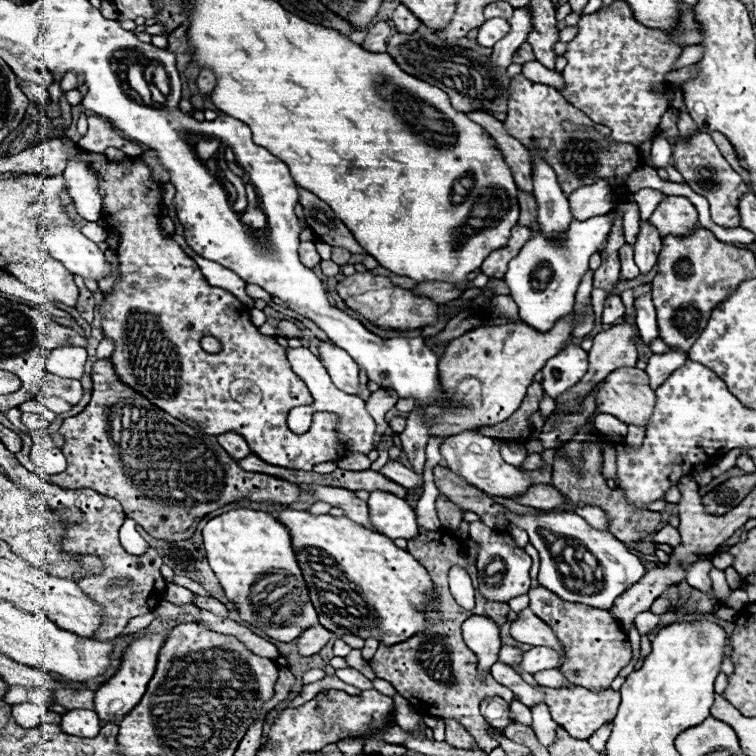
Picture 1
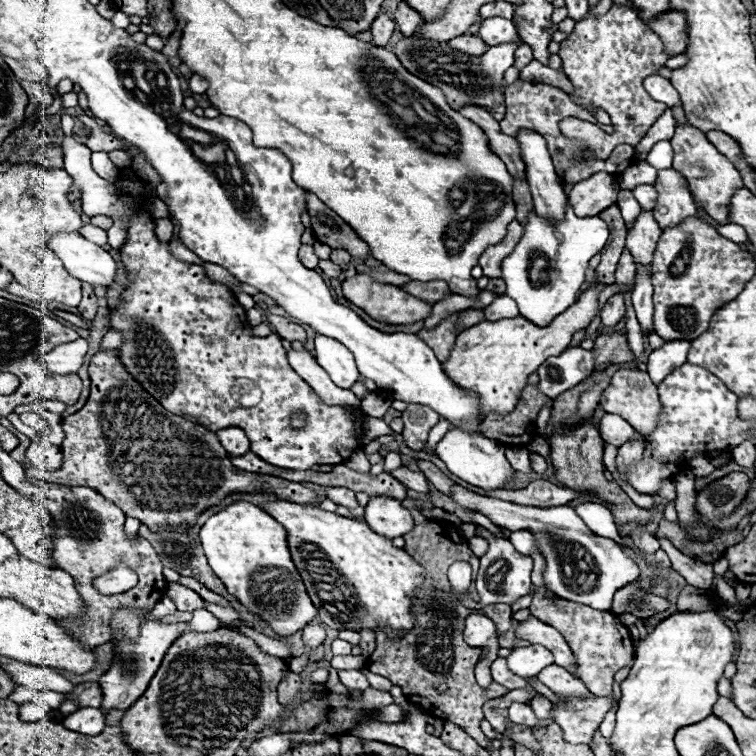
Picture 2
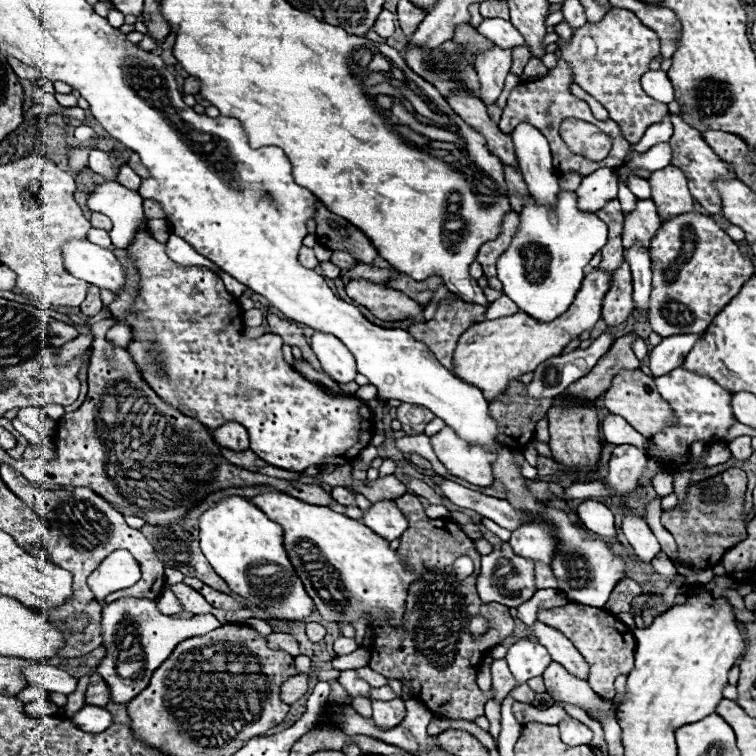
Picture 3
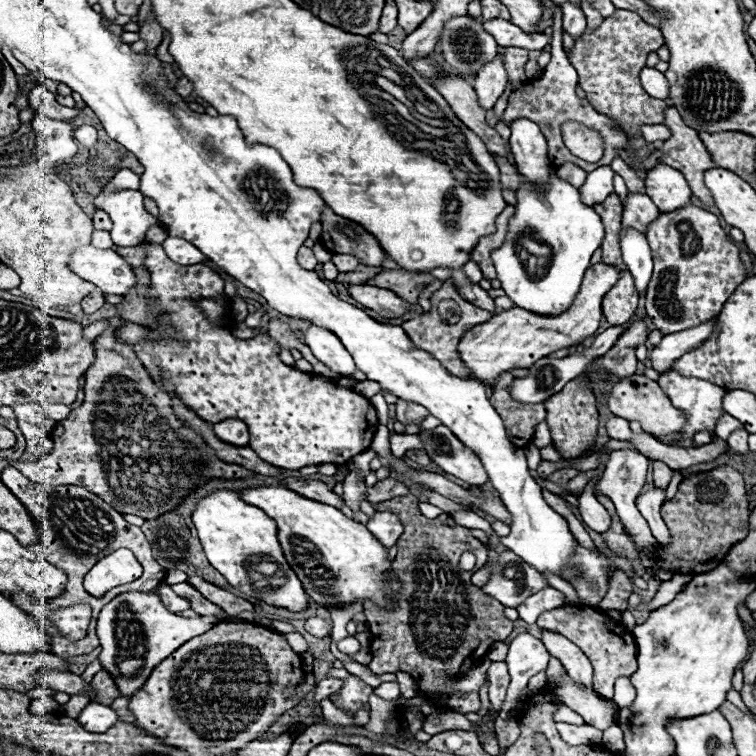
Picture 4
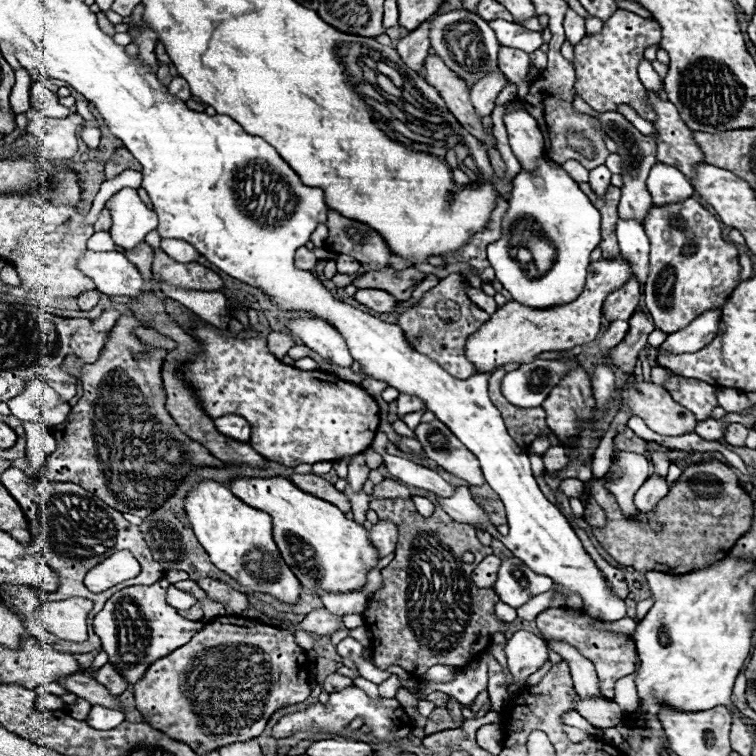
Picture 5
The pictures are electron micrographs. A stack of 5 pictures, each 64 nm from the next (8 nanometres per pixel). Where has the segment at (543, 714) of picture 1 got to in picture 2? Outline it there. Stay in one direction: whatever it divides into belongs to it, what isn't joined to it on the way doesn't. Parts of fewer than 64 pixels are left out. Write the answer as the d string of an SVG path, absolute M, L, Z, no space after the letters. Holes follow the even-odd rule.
M536 696L536 698L530 702L530 706L540 720L546 720L548 714L550 714L550 710L552 710L552 702L550 702L546 696Z

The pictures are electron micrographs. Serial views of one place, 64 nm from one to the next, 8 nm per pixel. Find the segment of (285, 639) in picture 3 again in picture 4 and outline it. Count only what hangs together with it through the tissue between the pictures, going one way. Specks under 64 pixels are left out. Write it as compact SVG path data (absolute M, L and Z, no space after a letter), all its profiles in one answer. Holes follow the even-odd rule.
M290 632L290 634L282 634L284 638L286 638L286 642L290 644L290 648L296 652L296 654L302 654L302 652L306 652L306 642L304 642L304 638L300 636L300 634L296 634L296 632Z

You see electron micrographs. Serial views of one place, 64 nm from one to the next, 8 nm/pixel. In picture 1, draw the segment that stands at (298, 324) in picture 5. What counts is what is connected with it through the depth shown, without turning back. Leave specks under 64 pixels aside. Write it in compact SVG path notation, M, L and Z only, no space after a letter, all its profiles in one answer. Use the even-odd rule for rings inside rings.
M320 342L320 358L336 388L348 394L358 394L360 390L358 364L342 348L332 346L328 342Z

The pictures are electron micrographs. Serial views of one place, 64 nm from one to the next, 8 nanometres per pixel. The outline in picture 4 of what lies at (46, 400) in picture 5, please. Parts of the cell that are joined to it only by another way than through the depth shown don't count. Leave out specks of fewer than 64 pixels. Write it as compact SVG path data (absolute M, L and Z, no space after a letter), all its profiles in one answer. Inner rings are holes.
M30 402L30 404L18 404L18 406L12 406L14 412L16 412L16 420L20 422L30 422L34 426L40 426L44 432L52 430L56 426L54 420L50 420L44 412L44 408L36 402Z

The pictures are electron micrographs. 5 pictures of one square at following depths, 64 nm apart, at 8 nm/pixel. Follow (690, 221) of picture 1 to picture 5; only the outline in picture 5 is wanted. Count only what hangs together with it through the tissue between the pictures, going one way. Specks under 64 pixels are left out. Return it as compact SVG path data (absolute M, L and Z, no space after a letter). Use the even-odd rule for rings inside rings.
M656 162L652 166L646 186L654 204L672 204L672 200L686 200L694 194L694 188L688 178L678 168L672 168L662 162Z

